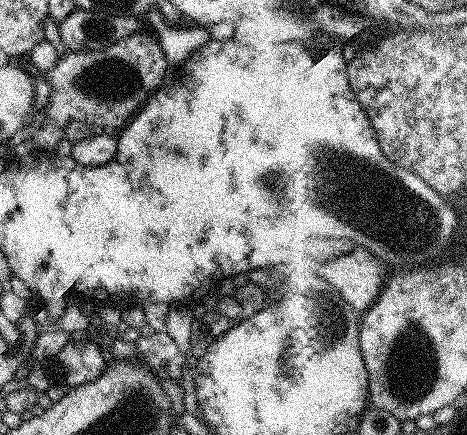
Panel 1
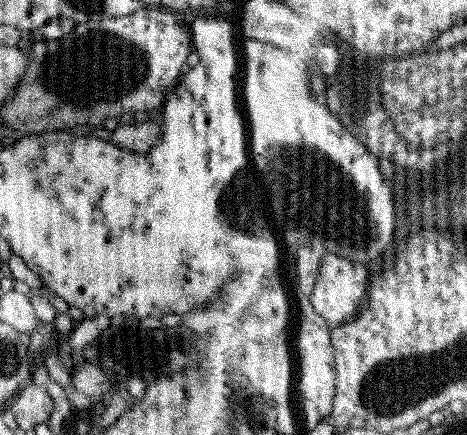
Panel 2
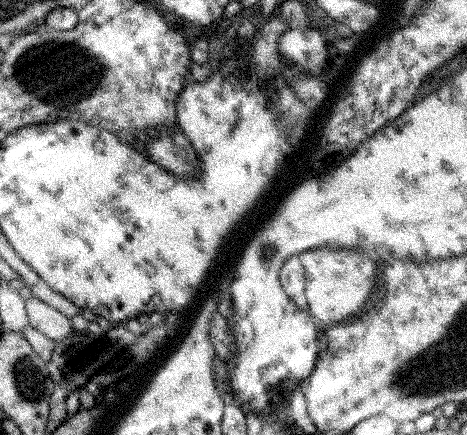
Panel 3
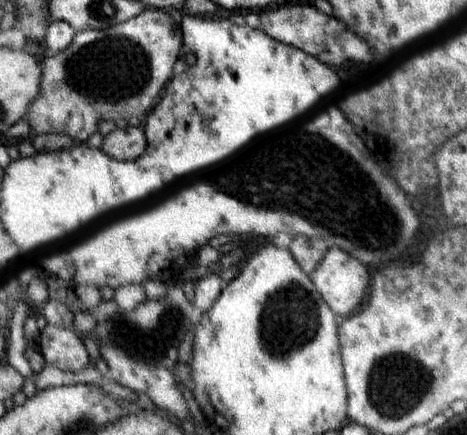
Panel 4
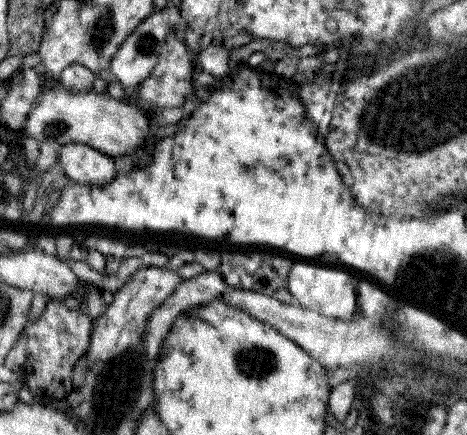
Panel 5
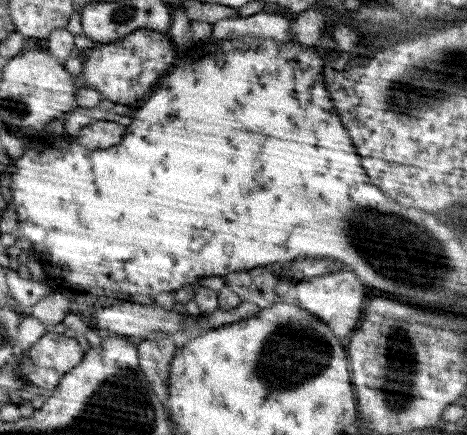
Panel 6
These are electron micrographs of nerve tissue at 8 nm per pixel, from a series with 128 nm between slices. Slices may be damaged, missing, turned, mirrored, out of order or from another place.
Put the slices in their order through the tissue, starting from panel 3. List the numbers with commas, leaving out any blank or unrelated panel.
3, 2, 4, 1, 6, 5

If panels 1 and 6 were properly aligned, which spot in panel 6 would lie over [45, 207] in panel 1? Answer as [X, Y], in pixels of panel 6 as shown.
[58, 185]

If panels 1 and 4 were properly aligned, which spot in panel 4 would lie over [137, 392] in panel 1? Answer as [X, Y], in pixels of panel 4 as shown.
[118, 386]

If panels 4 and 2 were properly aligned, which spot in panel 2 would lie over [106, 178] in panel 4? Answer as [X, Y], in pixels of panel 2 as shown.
[100, 167]

